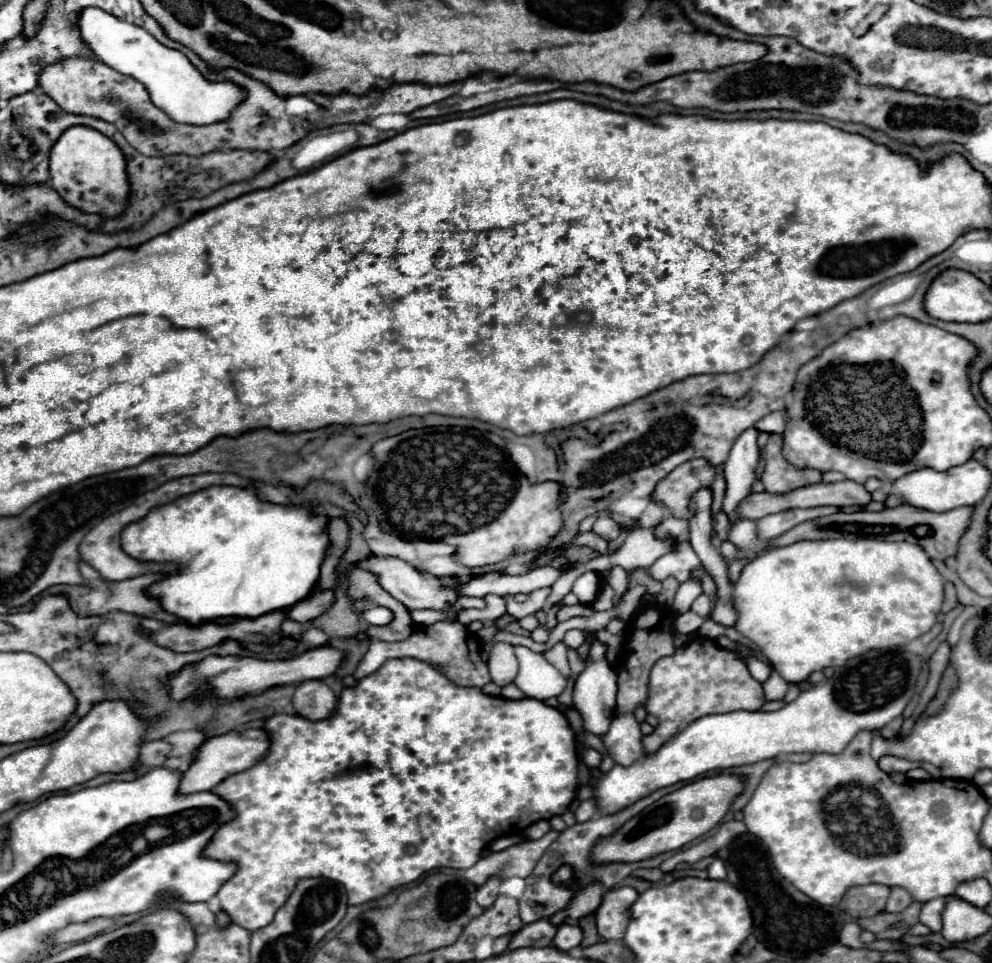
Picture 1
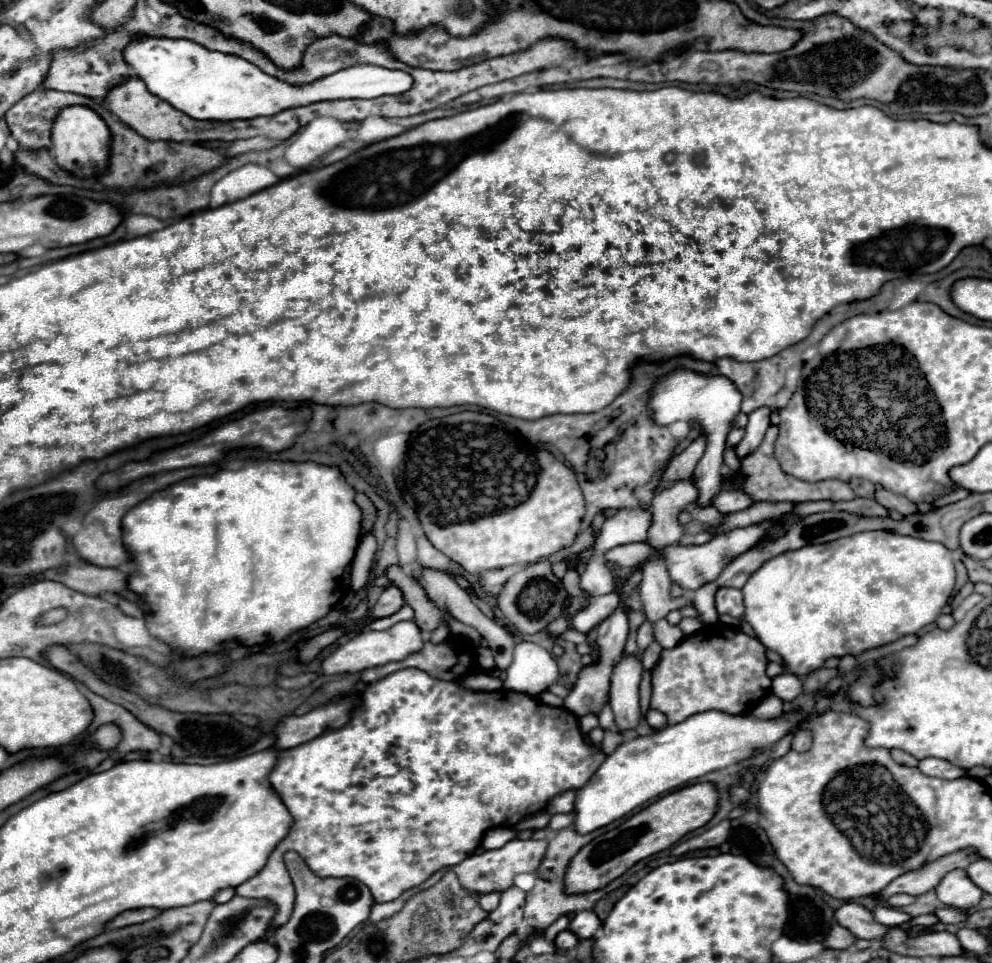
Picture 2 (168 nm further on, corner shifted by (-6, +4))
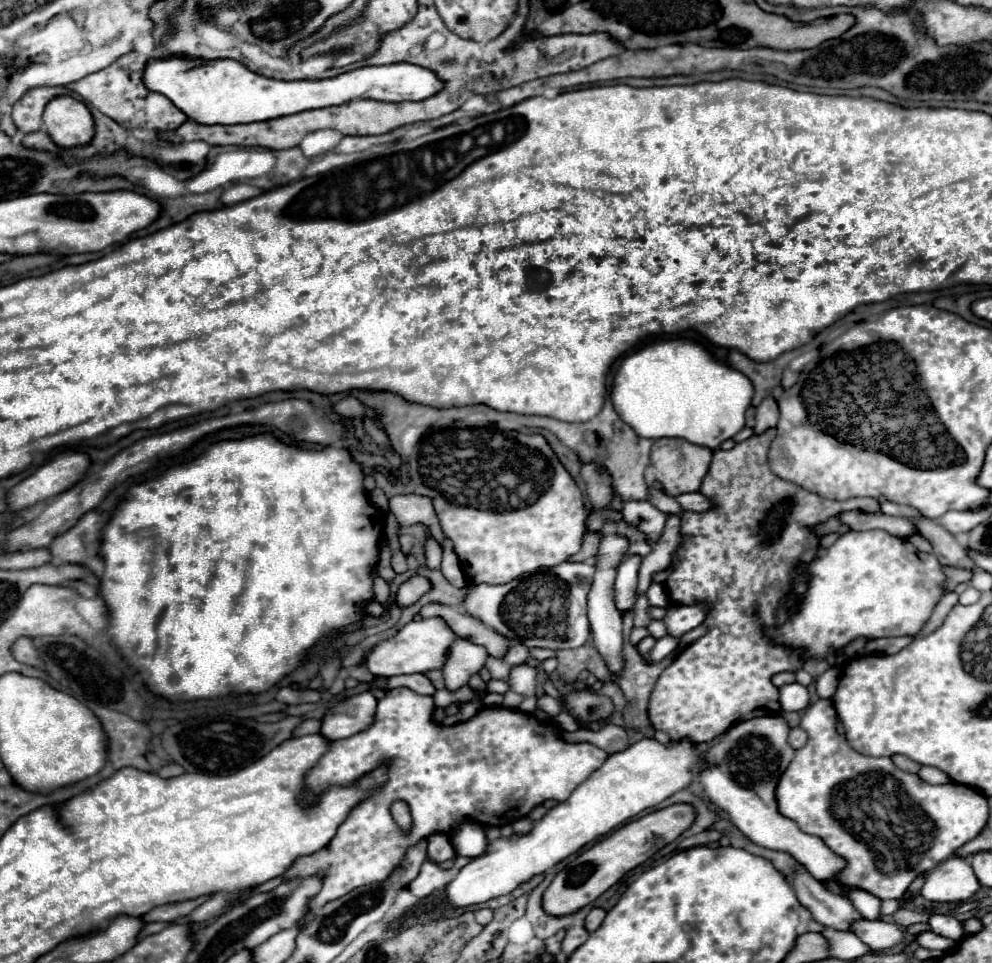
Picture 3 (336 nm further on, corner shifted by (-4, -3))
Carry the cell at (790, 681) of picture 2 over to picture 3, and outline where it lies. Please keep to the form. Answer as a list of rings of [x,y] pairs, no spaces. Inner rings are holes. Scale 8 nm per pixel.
[[[789,683],[779,689],[779,703],[783,711],[801,711],[809,705],[809,691],[799,683]]]

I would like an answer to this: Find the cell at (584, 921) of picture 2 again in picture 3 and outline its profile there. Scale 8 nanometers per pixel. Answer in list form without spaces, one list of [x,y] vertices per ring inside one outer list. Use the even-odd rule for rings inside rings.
[[[591,909],[589,915],[585,917],[583,927],[585,927],[589,933],[593,933],[593,931],[603,923],[603,919],[605,919],[605,911],[603,911],[603,909]]]

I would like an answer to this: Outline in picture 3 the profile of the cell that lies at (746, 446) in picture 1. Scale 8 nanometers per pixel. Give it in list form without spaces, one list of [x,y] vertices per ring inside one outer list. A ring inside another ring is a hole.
[[[767,397],[759,407],[757,407],[757,413],[755,413],[755,435],[761,435],[765,433],[767,429],[775,427],[777,425],[777,419],[779,419],[779,409],[777,409],[777,403]]]

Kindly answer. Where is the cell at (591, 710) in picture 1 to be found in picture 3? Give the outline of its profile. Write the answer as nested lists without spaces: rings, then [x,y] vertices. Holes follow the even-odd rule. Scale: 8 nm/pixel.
[[[629,557],[617,567],[617,577],[615,577],[615,587],[613,587],[613,597],[615,597],[615,607],[621,615],[633,609],[637,601],[637,571],[641,565],[641,557]]]

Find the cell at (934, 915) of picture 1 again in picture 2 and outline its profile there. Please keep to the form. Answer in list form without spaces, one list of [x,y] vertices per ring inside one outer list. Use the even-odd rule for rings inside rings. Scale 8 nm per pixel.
[[[943,908],[943,910],[935,910],[935,914],[939,916],[939,920],[943,924],[959,924],[959,922],[965,922],[969,918],[967,912],[963,910],[955,910],[955,908]]]

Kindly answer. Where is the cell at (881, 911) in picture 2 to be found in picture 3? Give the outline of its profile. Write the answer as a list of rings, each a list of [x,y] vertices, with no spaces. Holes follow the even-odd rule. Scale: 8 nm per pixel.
[[[845,889],[845,893],[847,893],[849,901],[857,907],[857,911],[859,911],[865,919],[875,921],[875,919],[881,917],[881,911],[879,911],[879,907],[881,907],[881,899],[877,899],[875,895],[869,895],[867,891]]]

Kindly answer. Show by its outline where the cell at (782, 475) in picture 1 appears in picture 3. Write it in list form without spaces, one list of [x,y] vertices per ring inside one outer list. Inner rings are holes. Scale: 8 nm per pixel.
[[[767,429],[763,435],[753,435],[747,441],[737,443],[729,451],[717,449],[713,453],[711,467],[701,483],[701,493],[715,503],[713,511],[691,513],[687,511],[681,517],[683,543],[675,553],[677,569],[665,581],[671,601],[705,601],[711,605],[711,611],[705,619],[709,633],[687,645],[675,661],[661,673],[657,679],[651,699],[649,699],[649,721],[655,729],[665,731],[671,741],[689,737],[695,743],[711,741],[713,737],[727,731],[739,721],[747,721],[761,715],[777,715],[779,707],[779,689],[771,683],[771,677],[779,671],[795,671],[803,665],[801,653],[787,651],[781,645],[773,645],[761,633],[761,623],[755,617],[765,617],[765,625],[783,623],[787,615],[795,611],[795,601],[805,591],[803,585],[803,565],[811,561],[817,553],[817,535],[811,533],[811,527],[817,523],[835,517],[841,511],[861,509],[867,513],[879,511],[877,499],[855,497],[845,501],[823,499],[795,483],[783,481],[771,473],[767,463],[767,451],[775,437],[775,429]],[[753,609],[759,609],[759,615],[753,615]]]

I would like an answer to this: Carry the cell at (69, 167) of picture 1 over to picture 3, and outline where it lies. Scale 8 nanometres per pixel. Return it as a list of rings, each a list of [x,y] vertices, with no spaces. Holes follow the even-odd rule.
[[[57,97],[47,103],[43,129],[63,149],[87,145],[95,135],[95,123],[87,105],[73,97]]]

